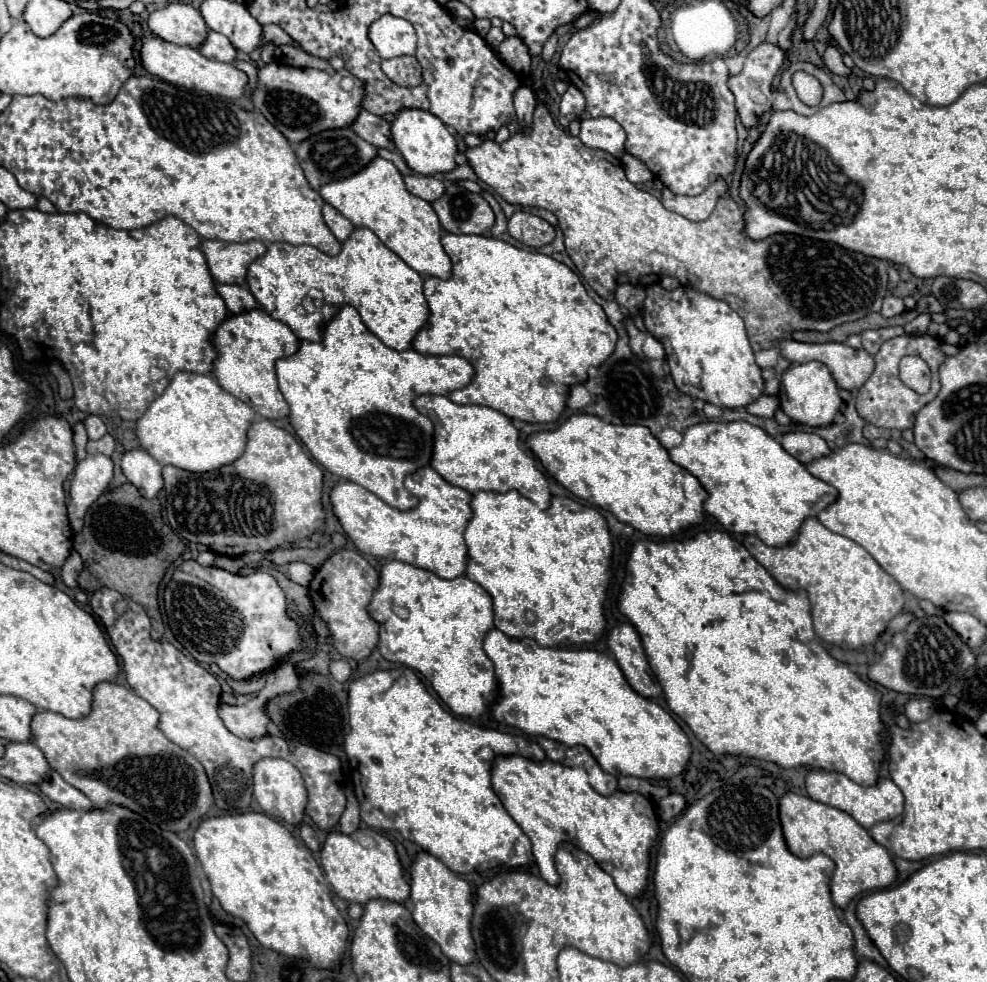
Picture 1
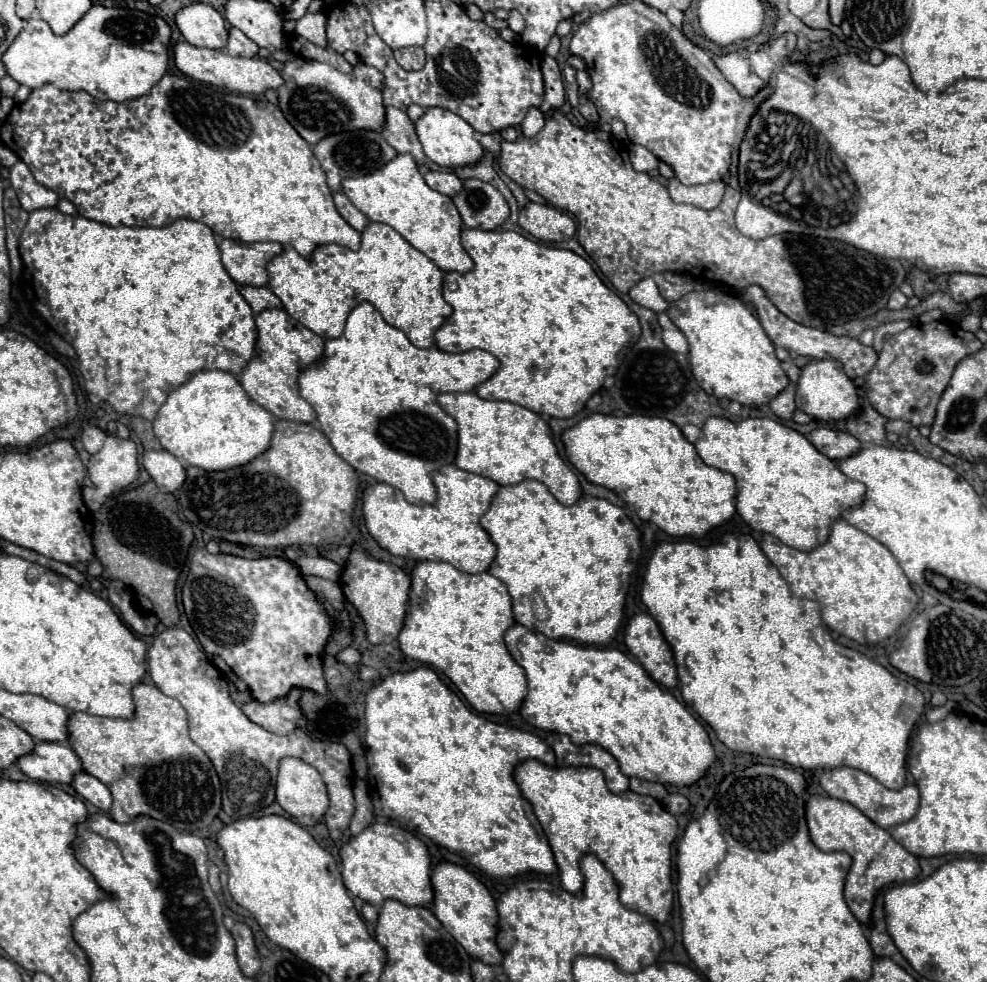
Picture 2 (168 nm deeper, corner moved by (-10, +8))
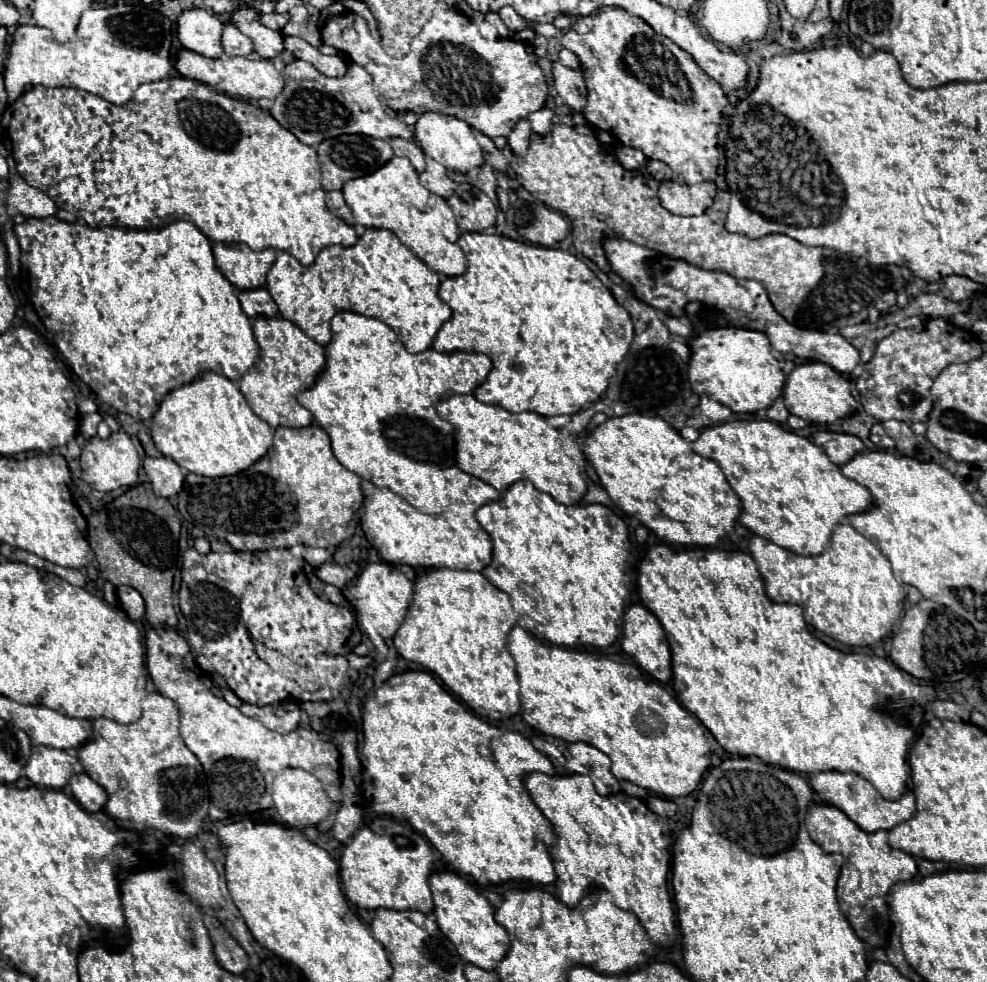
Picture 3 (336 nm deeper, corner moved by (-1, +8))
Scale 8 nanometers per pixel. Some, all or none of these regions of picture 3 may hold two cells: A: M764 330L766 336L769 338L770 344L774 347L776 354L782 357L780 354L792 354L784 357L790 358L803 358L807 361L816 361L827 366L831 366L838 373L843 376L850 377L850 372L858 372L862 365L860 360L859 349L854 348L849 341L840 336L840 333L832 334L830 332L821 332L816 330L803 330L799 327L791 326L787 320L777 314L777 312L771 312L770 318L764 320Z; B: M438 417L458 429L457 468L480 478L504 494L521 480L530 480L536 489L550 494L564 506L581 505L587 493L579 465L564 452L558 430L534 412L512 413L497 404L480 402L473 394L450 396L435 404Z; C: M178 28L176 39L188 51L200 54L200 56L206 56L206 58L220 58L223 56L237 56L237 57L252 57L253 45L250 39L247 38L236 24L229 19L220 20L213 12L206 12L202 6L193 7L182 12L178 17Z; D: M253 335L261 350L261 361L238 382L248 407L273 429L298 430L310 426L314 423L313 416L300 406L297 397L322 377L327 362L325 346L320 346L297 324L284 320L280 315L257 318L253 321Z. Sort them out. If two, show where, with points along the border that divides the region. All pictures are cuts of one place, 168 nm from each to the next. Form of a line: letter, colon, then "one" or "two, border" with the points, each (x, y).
A: one
B: one
C: two, border (224, 21), (222, 23), (220, 42), (225, 55)
D: one

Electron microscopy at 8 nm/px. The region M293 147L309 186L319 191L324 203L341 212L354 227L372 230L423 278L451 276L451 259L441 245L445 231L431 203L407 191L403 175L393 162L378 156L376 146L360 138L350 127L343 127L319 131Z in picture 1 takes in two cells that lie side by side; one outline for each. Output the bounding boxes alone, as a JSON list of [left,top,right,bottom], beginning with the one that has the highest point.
[[293,127,378,191],[318,155,451,279]]

